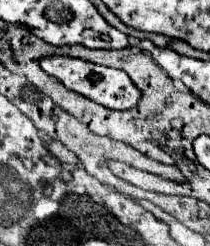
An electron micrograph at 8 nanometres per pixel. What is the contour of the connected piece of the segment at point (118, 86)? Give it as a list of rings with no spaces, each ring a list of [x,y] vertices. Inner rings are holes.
[[[43,56],[39,60],[39,66],[49,74],[55,76],[59,82],[63,82],[69,90],[105,106],[105,108],[113,108],[113,110],[129,110],[133,106],[137,106],[141,92],[135,88],[135,84],[131,82],[131,78],[123,72],[123,70],[115,70],[115,68],[103,68],[99,64],[91,64],[85,62],[81,58],[73,58],[73,56]]]

